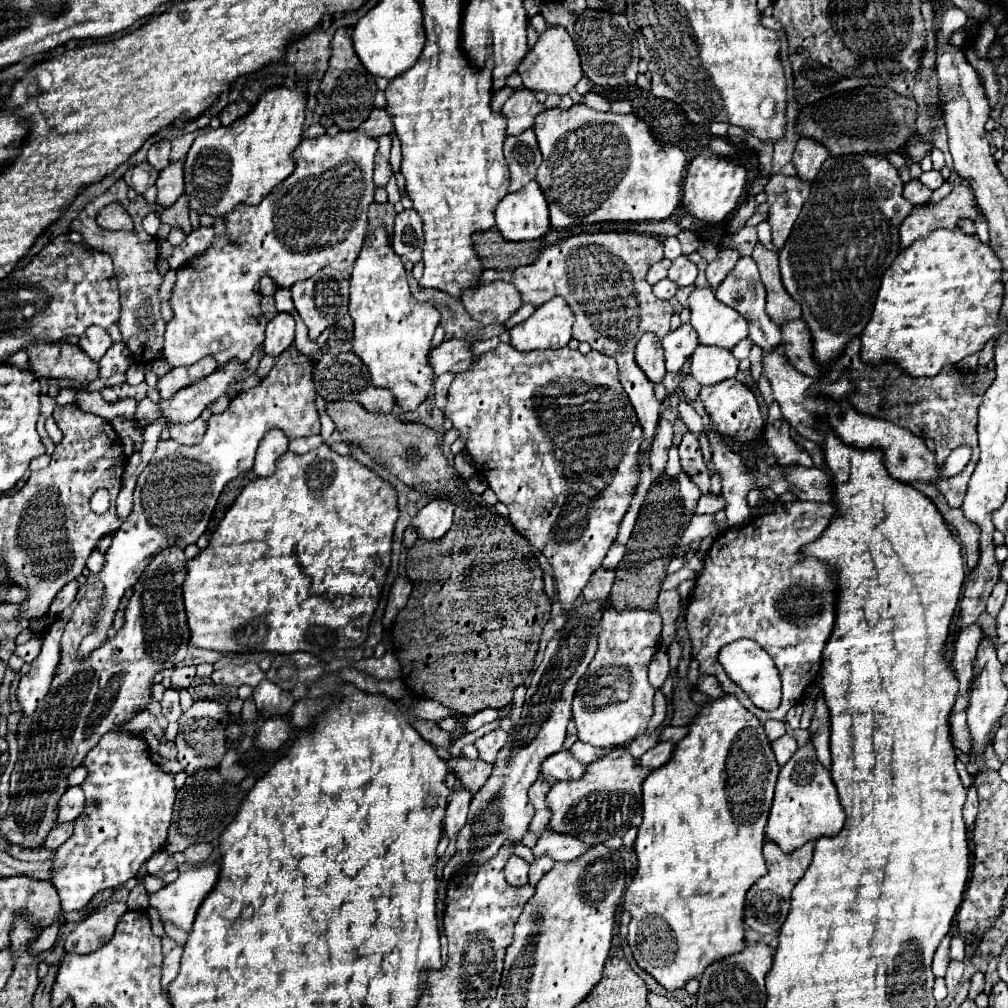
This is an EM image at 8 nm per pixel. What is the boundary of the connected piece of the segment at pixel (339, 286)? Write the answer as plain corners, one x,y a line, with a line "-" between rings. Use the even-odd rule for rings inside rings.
337,277
337,281
305,279
291,287
291,295
297,313
309,329
309,339
315,341
327,327
347,315
349,281
345,277

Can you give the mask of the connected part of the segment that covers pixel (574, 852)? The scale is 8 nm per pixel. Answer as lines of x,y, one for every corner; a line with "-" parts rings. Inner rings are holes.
547,829
543,837
537,841
537,845
533,847
533,855
535,857
547,855
555,861
573,861
575,857
581,857
581,853
585,853
589,847
591,845
585,845
577,837
569,837

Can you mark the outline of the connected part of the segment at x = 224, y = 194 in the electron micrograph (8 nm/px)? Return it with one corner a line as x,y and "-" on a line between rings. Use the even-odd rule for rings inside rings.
269,89
245,117
195,139
185,159
185,195
197,215
223,219
237,205
259,205
293,171
293,151
303,139
307,95
297,89

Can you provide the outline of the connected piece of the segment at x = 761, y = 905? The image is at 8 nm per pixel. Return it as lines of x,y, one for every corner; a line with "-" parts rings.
765,843
763,847
763,857
767,861
767,875
761,877
749,891
747,891
747,903
745,903
745,923
757,931
757,933
777,933
781,925
787,919
789,913
789,899
793,887
799,883
799,879
805,875
807,867
811,865
813,859
813,843
807,843
799,847
793,855
783,853
777,845

